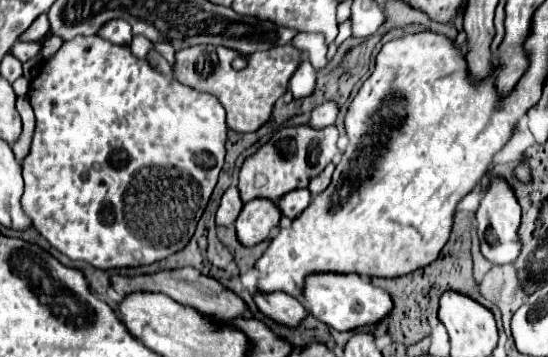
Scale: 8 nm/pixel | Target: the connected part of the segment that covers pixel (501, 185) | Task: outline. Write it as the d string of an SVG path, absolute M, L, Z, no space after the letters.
M492 177L486 195L480 201L480 207L476 211L476 223L478 223L478 239L480 239L480 251L492 265L504 265L514 263L522 251L522 243L518 239L518 227L520 227L520 205L514 197L512 187L502 177Z

